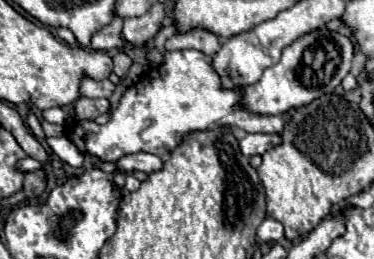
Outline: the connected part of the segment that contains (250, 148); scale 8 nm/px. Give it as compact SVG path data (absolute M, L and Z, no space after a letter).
M245 134L245 138L239 140L239 148L247 158L251 158L255 154L267 152L271 146L279 142L281 142L279 134Z

